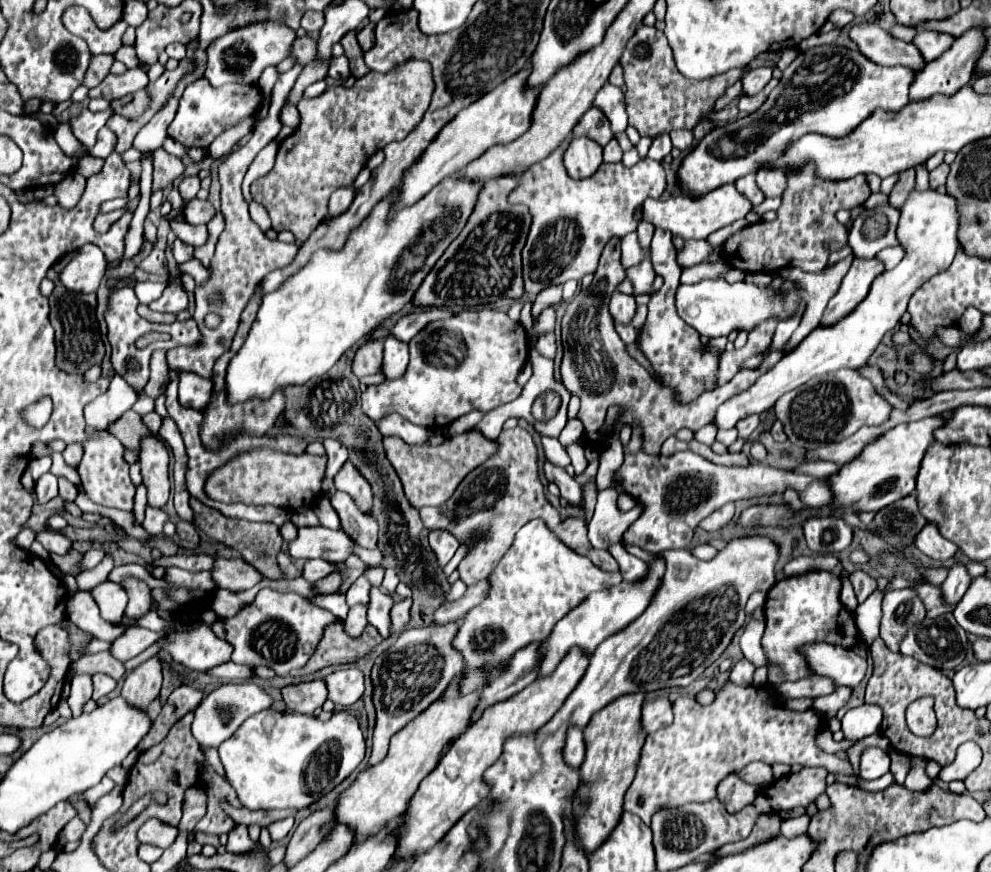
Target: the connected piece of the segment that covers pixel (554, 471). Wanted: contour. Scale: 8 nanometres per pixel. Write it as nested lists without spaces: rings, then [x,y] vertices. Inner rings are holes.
[[[545,462],[545,476],[559,486],[561,498],[565,498],[567,504],[571,504],[571,506],[575,506],[575,508],[581,508],[583,492],[581,492],[581,486],[573,480],[573,476],[569,476],[563,468],[551,466],[549,462]]]

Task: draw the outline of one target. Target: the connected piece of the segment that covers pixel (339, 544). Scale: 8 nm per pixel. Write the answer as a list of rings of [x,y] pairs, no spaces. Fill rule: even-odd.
[[[323,526],[299,528],[295,542],[289,542],[293,558],[323,558],[327,562],[345,562],[353,554],[355,542],[343,530],[327,530]]]

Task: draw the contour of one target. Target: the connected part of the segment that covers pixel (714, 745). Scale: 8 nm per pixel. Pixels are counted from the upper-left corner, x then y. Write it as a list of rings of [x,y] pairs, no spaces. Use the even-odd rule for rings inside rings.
[[[727,682],[709,706],[701,706],[693,698],[677,698],[673,702],[673,724],[647,736],[645,746],[641,748],[635,780],[625,794],[625,810],[637,814],[651,826],[651,818],[659,810],[713,800],[717,796],[717,784],[723,778],[755,760],[789,766],[823,766],[833,774],[853,774],[849,760],[825,754],[815,746],[815,734],[823,726],[823,718],[811,708],[793,712],[785,706],[773,706],[773,694],[775,690],[767,690],[765,686],[743,688]],[[765,700],[771,700],[769,708],[763,706]]]

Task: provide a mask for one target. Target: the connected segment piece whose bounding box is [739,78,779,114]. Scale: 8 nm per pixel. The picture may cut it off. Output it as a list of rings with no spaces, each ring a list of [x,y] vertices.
[[[773,78],[767,86],[765,86],[765,90],[761,92],[761,94],[755,94],[755,96],[741,96],[739,98],[739,110],[741,110],[741,114],[751,114],[751,112],[755,112],[765,100],[767,100],[767,96],[769,96],[769,92],[777,86],[777,78]]]

